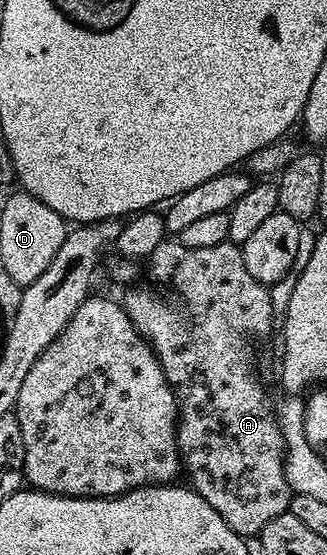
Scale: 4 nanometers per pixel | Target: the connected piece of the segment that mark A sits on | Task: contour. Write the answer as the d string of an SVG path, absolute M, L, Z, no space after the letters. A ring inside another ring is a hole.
M167 237L162 240L160 245L156 245L154 252L148 256L149 263L151 277L158 283L167 283L182 298L186 312L177 311L172 304L165 303L154 291L130 291L127 293L126 299L124 298L124 306L128 317L138 326L139 331L146 336L150 346L158 354L158 360L161 361L166 374L166 380L170 382L170 388L174 391L174 396L178 398L180 454L185 474L190 474L191 481L189 480L189 482L192 484L193 490L197 491L200 497L204 497L204 501L208 501L208 505L212 505L212 509L216 509L216 513L220 513L220 517L224 517L224 521L237 535L243 537L261 536L264 525L268 525L268 521L289 512L292 498L290 482L286 476L286 442L278 424L276 403L275 400L270 400L265 385L258 380L258 371L254 368L254 351L250 345L254 335L266 335L274 327L274 303L270 300L271 288L267 284L256 281L256 277L252 277L252 273L248 273L248 265L244 265L241 246L229 241L220 245L212 245L208 249L192 249L177 238Z

